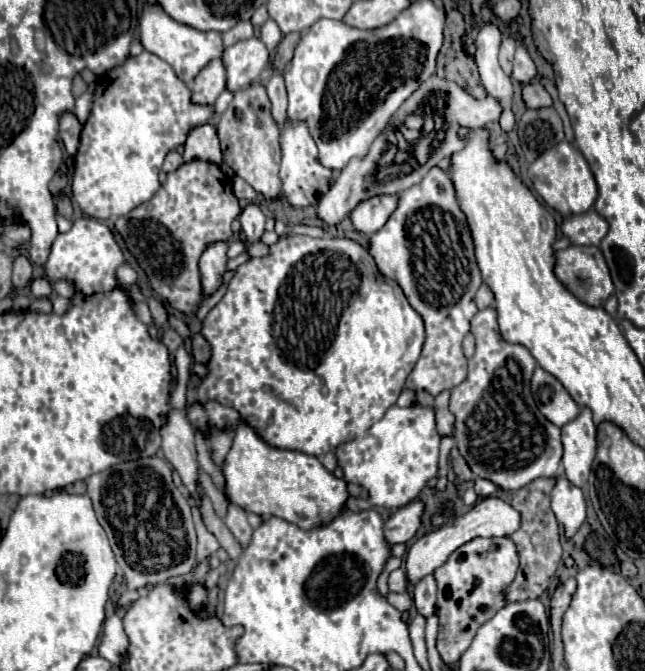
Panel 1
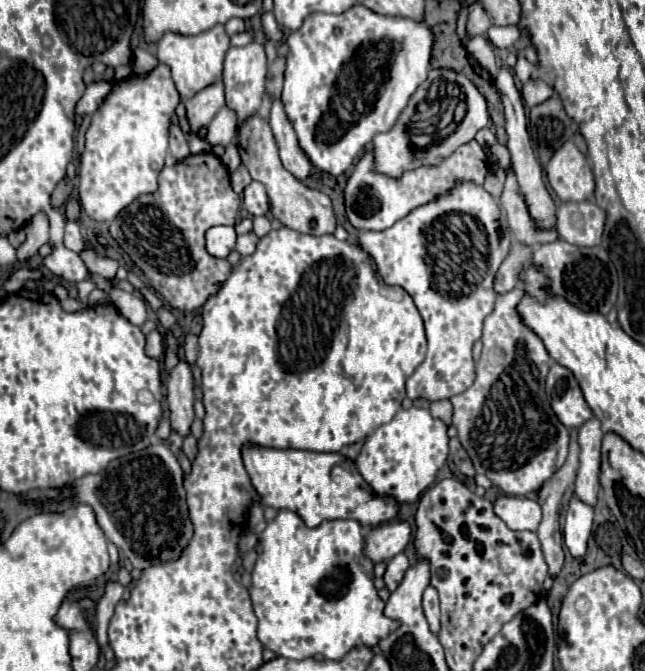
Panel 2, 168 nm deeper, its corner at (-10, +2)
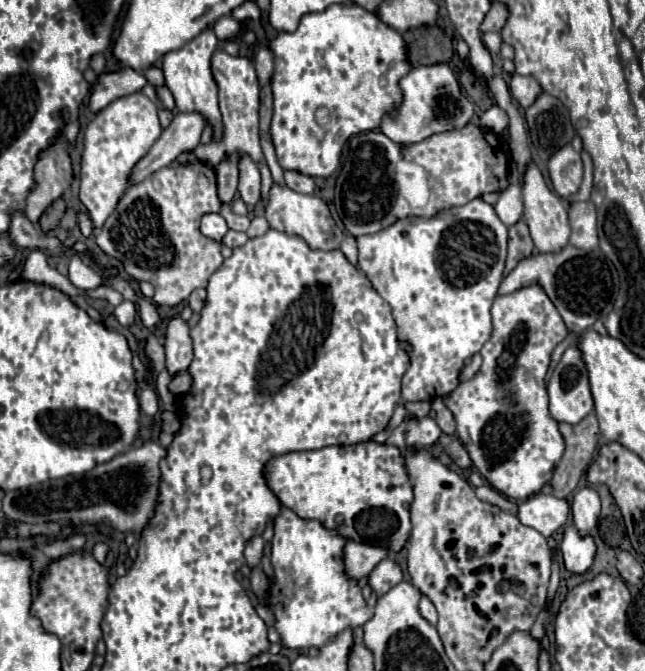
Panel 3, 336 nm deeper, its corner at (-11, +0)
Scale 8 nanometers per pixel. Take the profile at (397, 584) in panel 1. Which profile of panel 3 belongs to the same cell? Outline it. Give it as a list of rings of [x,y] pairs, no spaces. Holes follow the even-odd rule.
[[[383,559],[369,575],[369,585],[377,595],[385,595],[391,587],[403,581],[401,565],[393,559]]]

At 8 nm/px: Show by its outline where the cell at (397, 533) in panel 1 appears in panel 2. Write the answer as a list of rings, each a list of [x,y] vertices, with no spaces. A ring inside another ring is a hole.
[[[390,521],[386,525],[380,525],[372,533],[368,533],[366,539],[366,557],[372,563],[386,563],[394,555],[402,553],[404,547],[410,541],[410,525],[404,521]]]

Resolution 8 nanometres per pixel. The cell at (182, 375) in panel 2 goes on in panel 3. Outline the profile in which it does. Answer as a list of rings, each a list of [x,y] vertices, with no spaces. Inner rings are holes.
[[[177,317],[167,325],[167,339],[165,339],[165,355],[167,355],[167,371],[173,379],[177,373],[185,373],[193,361],[191,337],[187,323]]]

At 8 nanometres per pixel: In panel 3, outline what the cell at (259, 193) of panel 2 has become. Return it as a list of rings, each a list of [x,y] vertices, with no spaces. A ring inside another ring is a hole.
[[[251,157],[239,161],[239,195],[247,205],[257,205],[261,201],[261,173]]]

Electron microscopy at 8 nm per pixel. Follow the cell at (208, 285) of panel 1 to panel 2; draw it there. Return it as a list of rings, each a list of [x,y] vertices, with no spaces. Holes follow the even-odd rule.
[[[218,225],[218,227],[210,227],[206,231],[206,249],[210,255],[214,257],[228,257],[228,253],[234,249],[236,245],[236,231],[230,225]]]

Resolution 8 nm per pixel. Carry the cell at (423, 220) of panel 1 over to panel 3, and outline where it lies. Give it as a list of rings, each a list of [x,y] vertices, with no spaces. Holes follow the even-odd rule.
[[[473,199],[473,201],[465,203],[465,205],[445,209],[445,211],[437,213],[431,219],[405,217],[405,219],[395,221],[391,227],[383,229],[379,233],[357,237],[357,249],[359,249],[359,269],[369,277],[369,281],[375,285],[377,293],[391,305],[391,309],[395,313],[395,321],[399,325],[399,337],[403,337],[415,349],[413,359],[411,359],[411,367],[403,375],[401,397],[405,401],[433,401],[435,397],[445,397],[447,393],[451,393],[459,385],[459,373],[461,373],[461,369],[465,365],[465,359],[473,357],[483,347],[483,343],[491,337],[491,305],[493,305],[493,299],[495,299],[497,289],[499,289],[501,279],[503,279],[503,265],[505,265],[505,255],[507,255],[507,227],[497,217],[493,205],[485,203],[483,199]]]

